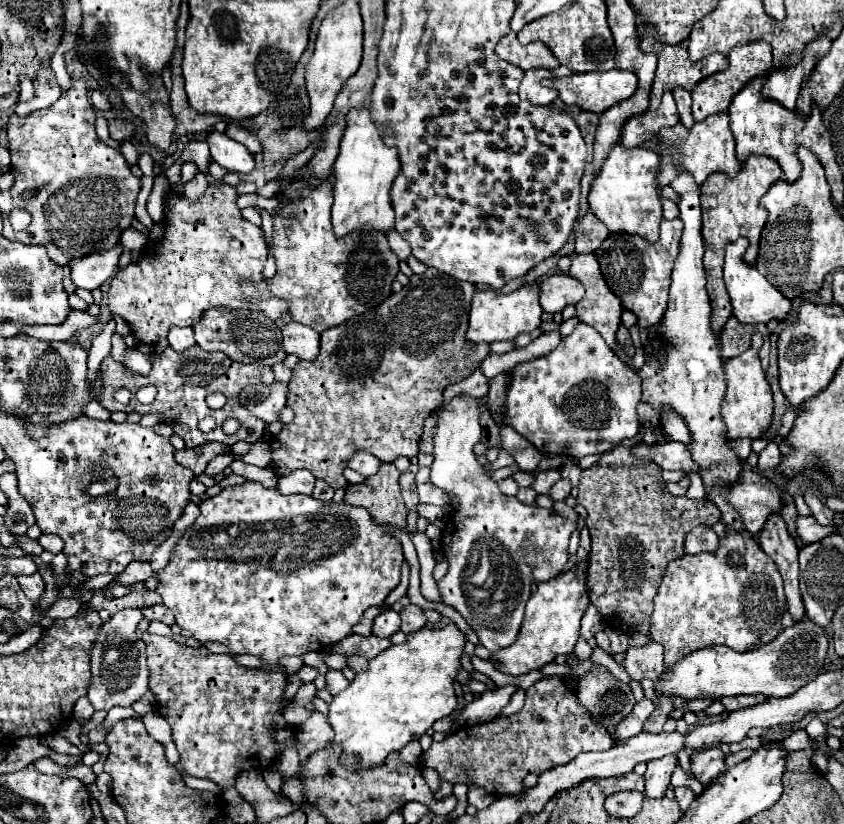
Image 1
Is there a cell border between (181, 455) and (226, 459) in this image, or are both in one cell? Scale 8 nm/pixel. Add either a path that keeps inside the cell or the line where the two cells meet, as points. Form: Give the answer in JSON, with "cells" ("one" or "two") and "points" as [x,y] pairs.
{"cells":"two","points":[[204,473],[204,470],[207,468],[208,462],[210,462],[210,460],[213,460],[214,458],[216,458],[216,456],[219,455],[231,453]]}

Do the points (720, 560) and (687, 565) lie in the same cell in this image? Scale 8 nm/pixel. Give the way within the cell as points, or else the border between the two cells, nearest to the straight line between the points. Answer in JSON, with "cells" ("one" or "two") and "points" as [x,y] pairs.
{"cells":"one","points":[[703,564]]}

